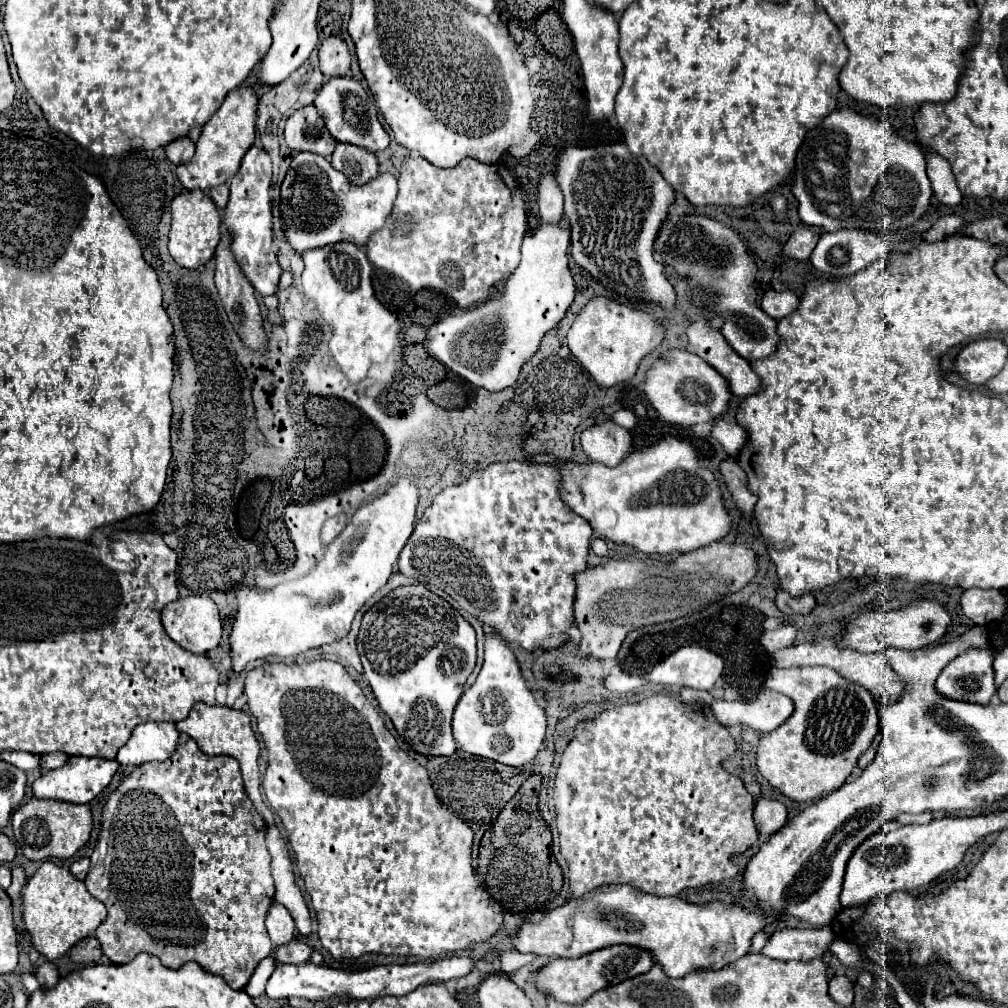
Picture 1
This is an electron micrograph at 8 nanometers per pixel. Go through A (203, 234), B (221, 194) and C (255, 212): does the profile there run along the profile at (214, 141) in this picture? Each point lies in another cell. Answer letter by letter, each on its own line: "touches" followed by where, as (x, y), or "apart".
A: touches (196, 188)
B: touches (216, 185)
C: touches (241, 162)

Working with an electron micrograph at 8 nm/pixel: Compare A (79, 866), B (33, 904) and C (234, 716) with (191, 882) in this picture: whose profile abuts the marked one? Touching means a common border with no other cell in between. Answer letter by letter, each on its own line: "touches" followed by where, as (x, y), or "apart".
A: touches (88, 869)
B: touches (99, 901)
C: touches (215, 754)

